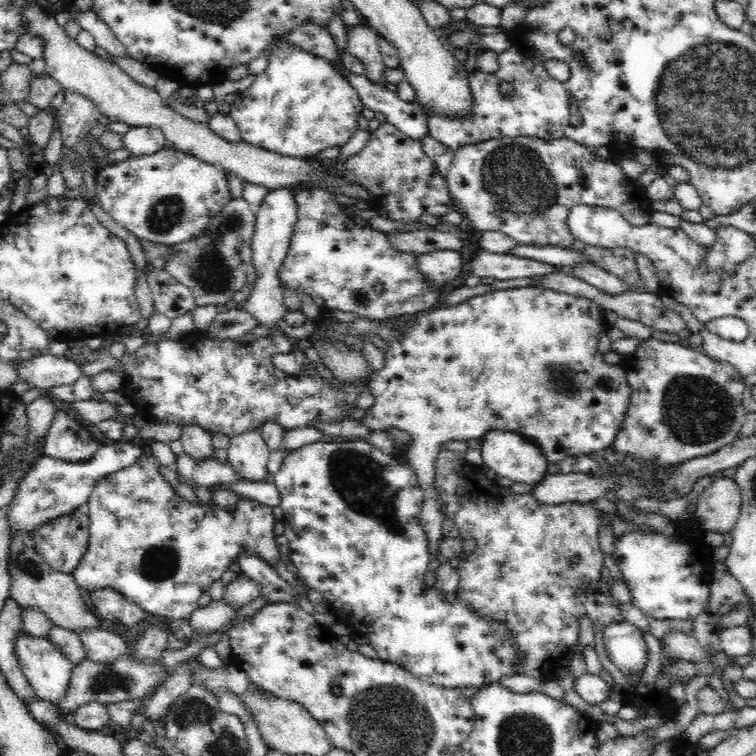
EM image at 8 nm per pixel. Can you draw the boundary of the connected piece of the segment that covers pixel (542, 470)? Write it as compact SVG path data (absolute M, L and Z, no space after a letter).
M505 431L490 432L481 443L483 464L492 468L499 478L506 478L512 483L535 486L550 472L550 462L544 458L538 446L519 435Z

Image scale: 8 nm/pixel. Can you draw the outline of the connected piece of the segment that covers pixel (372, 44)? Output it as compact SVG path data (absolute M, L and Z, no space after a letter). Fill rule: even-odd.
M362 19L361 24L346 27L345 51L358 57L366 66L366 75L370 81L381 83L380 73L385 64L377 43L379 34L374 32Z

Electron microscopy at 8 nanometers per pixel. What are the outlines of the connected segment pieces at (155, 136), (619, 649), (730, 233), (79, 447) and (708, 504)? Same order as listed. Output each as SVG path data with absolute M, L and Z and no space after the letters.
M133 126L123 136L124 148L136 155L149 155L166 148L166 133L158 127Z
M612 621L603 628L605 650L624 674L642 673L648 649L638 627L630 621Z
M728 223L719 224L715 235L712 250L704 258L706 269L724 267L728 274L734 273L738 262L746 260L755 251L751 235Z
M60 406L44 437L45 455L64 462L86 462L98 453L99 442L84 425Z
M718 477L714 482L707 486L699 496L698 510L695 518L701 522L703 530L714 532L729 532L734 526L736 519L740 515L742 507L742 489L736 483L734 477Z

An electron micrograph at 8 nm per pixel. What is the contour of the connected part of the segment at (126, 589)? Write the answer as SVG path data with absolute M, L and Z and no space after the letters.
M141 456L136 459L131 465L125 466L107 477L98 481L91 495L87 499L88 506L88 519L89 519L89 546L86 554L82 557L80 564L76 567L76 570L72 572L72 577L76 579L78 588L86 588L90 593L93 590L101 589L102 587L112 587L116 589L126 600L133 602L135 606L139 606L146 614L152 614L152 616L166 616L167 619L186 620L191 612L194 612L198 606L198 600L204 592L206 593L208 587L213 582L221 580L222 574L226 574L228 570L231 570L234 564L238 564L238 558L244 554L244 552L251 552L254 556L262 559L272 570L278 568L278 562L280 559L280 551L278 550L278 544L276 544L277 535L274 533L274 525L277 524L277 518L274 515L274 510L270 506L265 506L257 500L246 498L246 496L239 496L236 506L232 508L223 508L218 504L202 504L200 502L188 502L181 495L178 495L174 486L170 485L168 481L158 473L155 469L155 460L153 457L144 458Z

